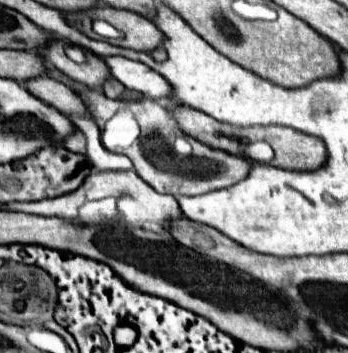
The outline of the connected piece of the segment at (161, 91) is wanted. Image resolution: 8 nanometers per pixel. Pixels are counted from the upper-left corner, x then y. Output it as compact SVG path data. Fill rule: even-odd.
M109 57L105 61L111 67L111 75L121 81L127 89L139 91L149 99L167 99L173 91L171 83L163 81L163 75L155 73L151 67L131 61L125 57Z

